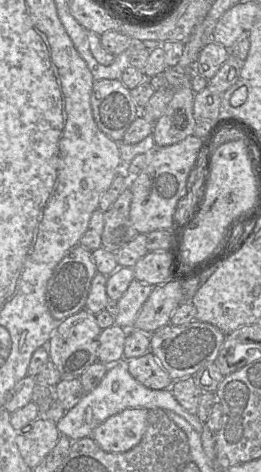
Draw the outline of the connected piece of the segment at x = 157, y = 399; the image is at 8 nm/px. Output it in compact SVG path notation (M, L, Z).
M127 360L108 367L106 375L100 384L90 392L86 392L81 400L56 423L61 435L67 436L72 442L92 435L93 430L111 416L114 416L128 408L163 409L167 412L175 412L189 422L193 428L201 434L204 423L198 416L189 413L176 400L171 389L155 390L138 382L127 368Z

